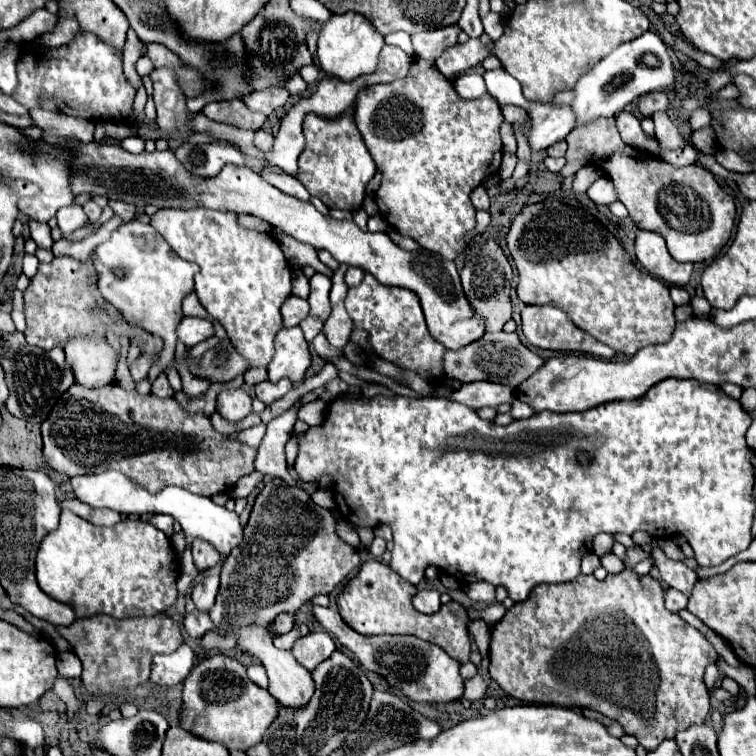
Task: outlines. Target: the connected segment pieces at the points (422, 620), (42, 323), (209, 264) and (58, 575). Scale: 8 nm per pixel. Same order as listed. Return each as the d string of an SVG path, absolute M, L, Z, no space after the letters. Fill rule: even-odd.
M366 561L360 571L346 583L346 587L336 595L338 611L342 619L362 635L416 635L424 641L430 641L450 653L458 663L470 661L470 637L468 637L468 613L466 609L450 601L440 607L434 615L422 615L412 609L410 599L414 597L416 587L396 575L386 563Z
M92 255L86 263L76 261L72 257L54 257L50 263L40 263L38 273L30 279L30 285L24 291L24 315L26 315L26 341L40 349L64 347L72 337L88 337L102 335L104 325L110 327L118 337L128 337L130 343L140 343L140 353L152 357L152 365L158 363L160 351L164 347L162 337L144 331L142 327L130 325L114 305L110 305L96 287L98 275L92 265ZM104 323L104 325L100 325Z
M158 209L150 225L166 239L178 257L200 267L196 295L202 307L228 333L236 351L250 367L266 367L274 355L274 337L284 327L280 307L292 293L292 271L278 241L268 233L238 225L236 213L214 209Z
M62 511L58 529L54 529L52 533L48 533L44 537L44 541L40 543L38 555L36 555L36 579L38 579L40 589L46 595L50 595L52 599L56 599L60 603L68 603L76 611L76 617L92 617L92 615L98 615L98 613L106 613L106 615L112 615L114 619L126 619L126 617L152 617L152 615L164 613L168 607L172 607L176 603L176 597L178 597L178 593L176 593L178 571L180 571L180 561L178 561L176 551L172 551L170 539L162 531L158 531L156 527L148 525L146 521L140 521L140 519L124 519L124 521L116 523L114 527L94 527L92 523L88 523L82 517L74 515L72 511Z

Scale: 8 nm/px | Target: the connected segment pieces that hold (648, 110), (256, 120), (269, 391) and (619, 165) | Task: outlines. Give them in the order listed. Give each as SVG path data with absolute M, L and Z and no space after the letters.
M656 91L656 93L648 93L648 95L640 97L638 99L638 109L640 109L642 115L652 117L658 111L668 111L670 103L668 103L668 97L662 91Z
M230 99L230 101L214 101L208 103L202 113L218 123L228 123L240 129L260 129L262 123L266 121L266 115L262 113L252 113L246 105L242 105L240 99Z
M280 379L278 383L262 381L256 385L256 397L268 405L268 403L284 397L290 389L292 389L292 381L288 381L288 379Z
M600 117L588 125L580 125L578 129L570 131L566 141L566 161L586 159L588 164L604 171L612 179L634 223L640 229L660 233L676 261L712 261L728 243L736 217L734 199L716 183L708 169L700 165L676 169L650 155L640 155L636 148L622 141L614 117Z

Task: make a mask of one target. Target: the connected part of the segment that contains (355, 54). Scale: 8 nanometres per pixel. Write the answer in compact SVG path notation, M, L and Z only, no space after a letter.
M344 13L344 15L332 15L318 39L318 63L322 71L330 77L338 77L342 81L352 81L360 75L374 73L378 67L378 55L384 47L384 37L376 31L376 27L362 15L356 13Z

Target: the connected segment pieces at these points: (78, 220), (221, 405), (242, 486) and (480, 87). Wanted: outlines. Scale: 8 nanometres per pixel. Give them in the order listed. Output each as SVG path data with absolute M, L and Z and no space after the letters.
M68 205L56 213L56 219L62 233L72 233L76 227L82 227L88 217L80 205Z
M222 389L218 393L216 411L230 423L242 421L252 411L252 399L242 389Z
M252 471L250 475L242 477L242 479L234 485L234 489L232 489L232 497L248 497L248 495L252 493L252 489L254 489L258 483L262 483L262 473Z
M464 73L454 79L454 89L462 99L478 99L486 95L486 85L482 75L478 73Z

